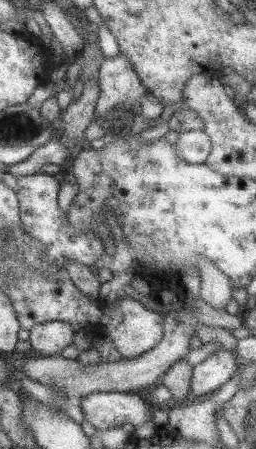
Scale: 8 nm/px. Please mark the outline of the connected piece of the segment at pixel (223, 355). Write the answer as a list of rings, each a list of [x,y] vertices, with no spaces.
[[[215,349],[203,362],[192,368],[189,391],[195,396],[215,393],[221,384],[225,384],[236,370],[238,357],[235,350]]]

